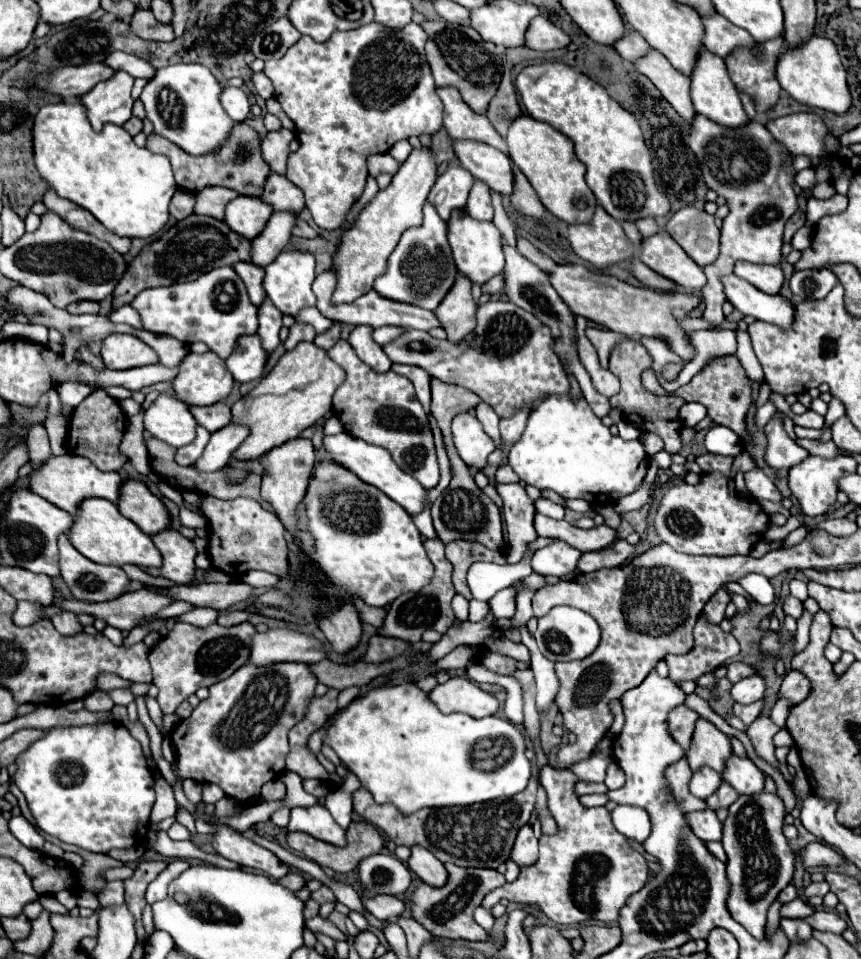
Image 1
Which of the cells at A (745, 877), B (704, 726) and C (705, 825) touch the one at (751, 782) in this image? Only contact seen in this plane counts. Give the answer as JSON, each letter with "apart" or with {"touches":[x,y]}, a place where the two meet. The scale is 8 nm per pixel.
{"A":{"touches":[750,792]},"B":{"touches":[725,760]},"C":"apart"}

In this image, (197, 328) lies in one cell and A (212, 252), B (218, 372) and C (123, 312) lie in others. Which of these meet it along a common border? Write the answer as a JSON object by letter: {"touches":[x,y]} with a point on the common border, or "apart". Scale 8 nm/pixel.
{"A":{"touches":[179,282]},"B":{"touches":[217,355]},"C":{"touches":[136,314]}}

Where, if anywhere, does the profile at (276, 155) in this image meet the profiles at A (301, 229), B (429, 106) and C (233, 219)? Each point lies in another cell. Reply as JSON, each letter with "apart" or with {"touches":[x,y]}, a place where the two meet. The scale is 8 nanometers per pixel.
{"A":"apart","B":{"touches":[286,163]},"C":"apart"}

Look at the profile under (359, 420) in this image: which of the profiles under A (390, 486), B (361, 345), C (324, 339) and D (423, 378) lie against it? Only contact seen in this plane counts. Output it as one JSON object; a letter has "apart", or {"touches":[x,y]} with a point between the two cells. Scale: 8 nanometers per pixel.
{"A":{"touches":[390,456]},"B":{"touches":[366,363]},"C":{"touches":[333,344]},"D":{"touches":[413,387]}}

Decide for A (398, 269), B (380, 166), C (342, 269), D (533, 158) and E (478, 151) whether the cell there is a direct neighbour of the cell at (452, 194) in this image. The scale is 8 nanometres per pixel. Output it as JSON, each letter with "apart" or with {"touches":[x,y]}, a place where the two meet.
{"A":{"touches":[437,212]},"B":"apart","C":{"touches":[430,189]},"D":"apart","E":{"touches":[465,169]}}

